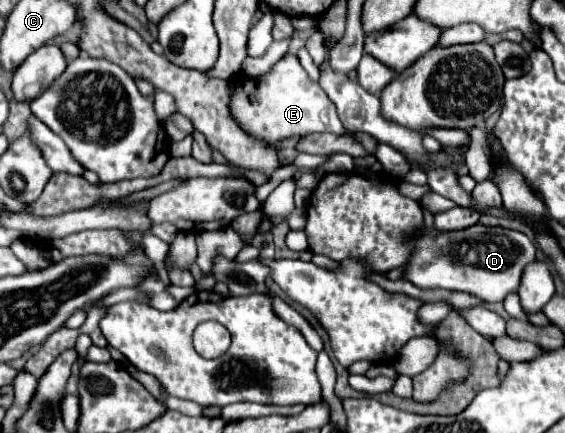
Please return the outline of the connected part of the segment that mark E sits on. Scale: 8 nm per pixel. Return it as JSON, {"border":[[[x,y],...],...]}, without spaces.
{"border":[[[285,54],[263,76],[247,78],[245,74],[237,74],[231,78],[231,106],[231,116],[239,122],[241,130],[267,144],[277,144],[287,138],[303,138],[315,132],[347,134],[335,114],[335,104],[327,98],[323,88],[307,76],[293,54]]]}

